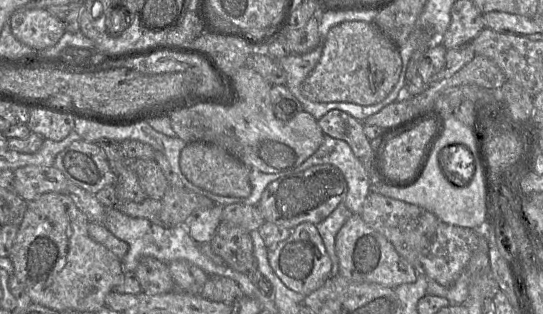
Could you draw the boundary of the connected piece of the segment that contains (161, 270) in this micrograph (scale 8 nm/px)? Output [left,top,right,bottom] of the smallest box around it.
[134,258,176,295]

